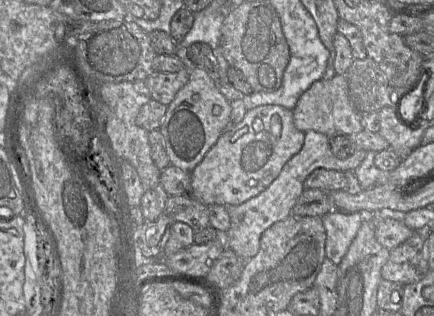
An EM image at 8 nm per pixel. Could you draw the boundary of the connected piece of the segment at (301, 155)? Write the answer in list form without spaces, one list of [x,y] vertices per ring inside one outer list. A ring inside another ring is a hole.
[[[316,131],[305,132],[304,145],[283,167],[277,178],[259,195],[240,205],[225,206],[230,216],[231,227],[221,234],[225,249],[234,251],[243,261],[249,261],[259,251],[260,239],[265,230],[274,223],[287,219],[304,190],[304,181],[316,169],[354,171],[366,157],[367,151],[357,150],[346,159],[336,158],[330,148],[329,138]]]

